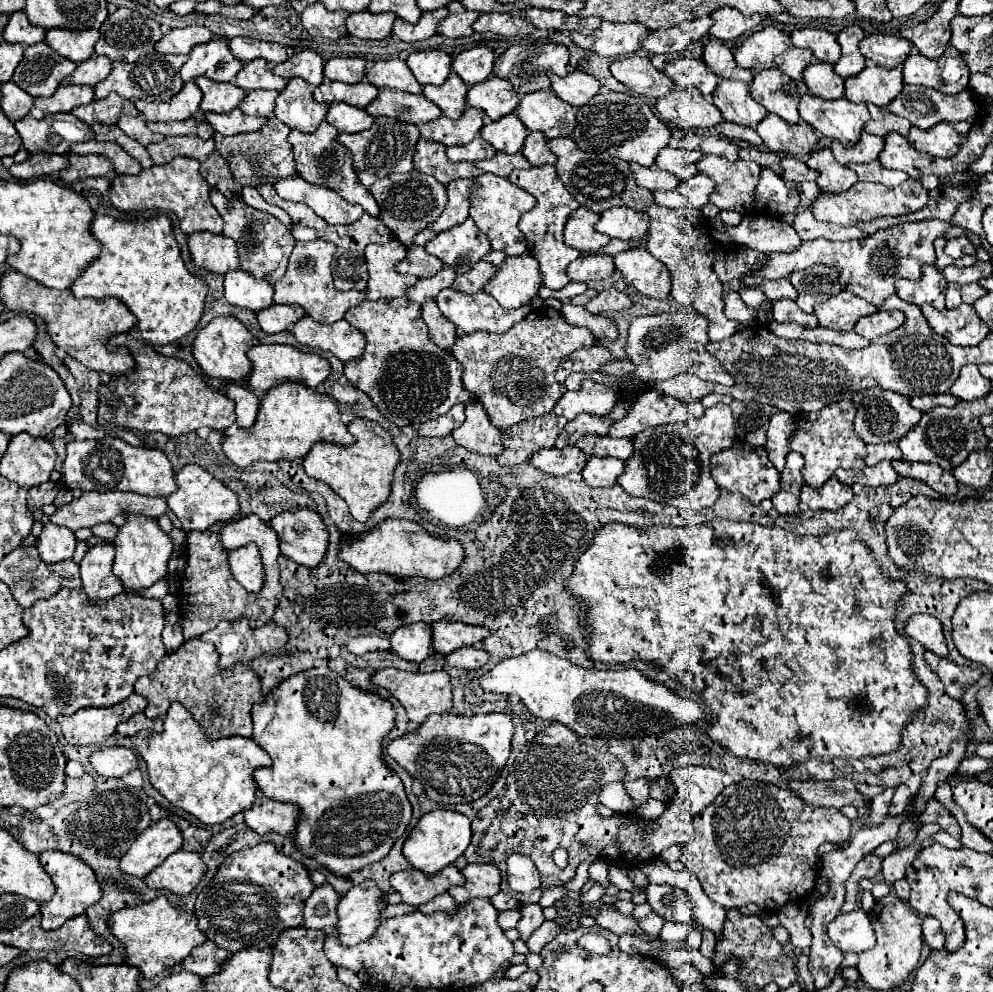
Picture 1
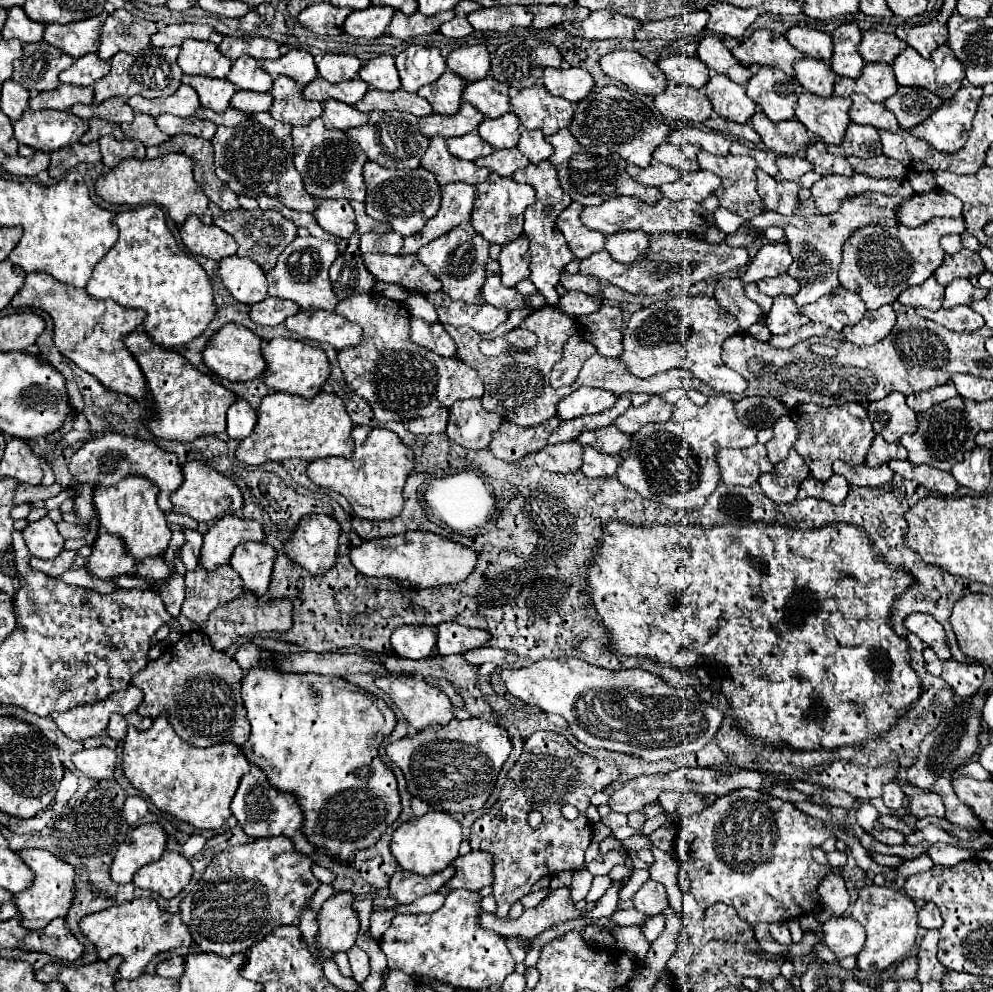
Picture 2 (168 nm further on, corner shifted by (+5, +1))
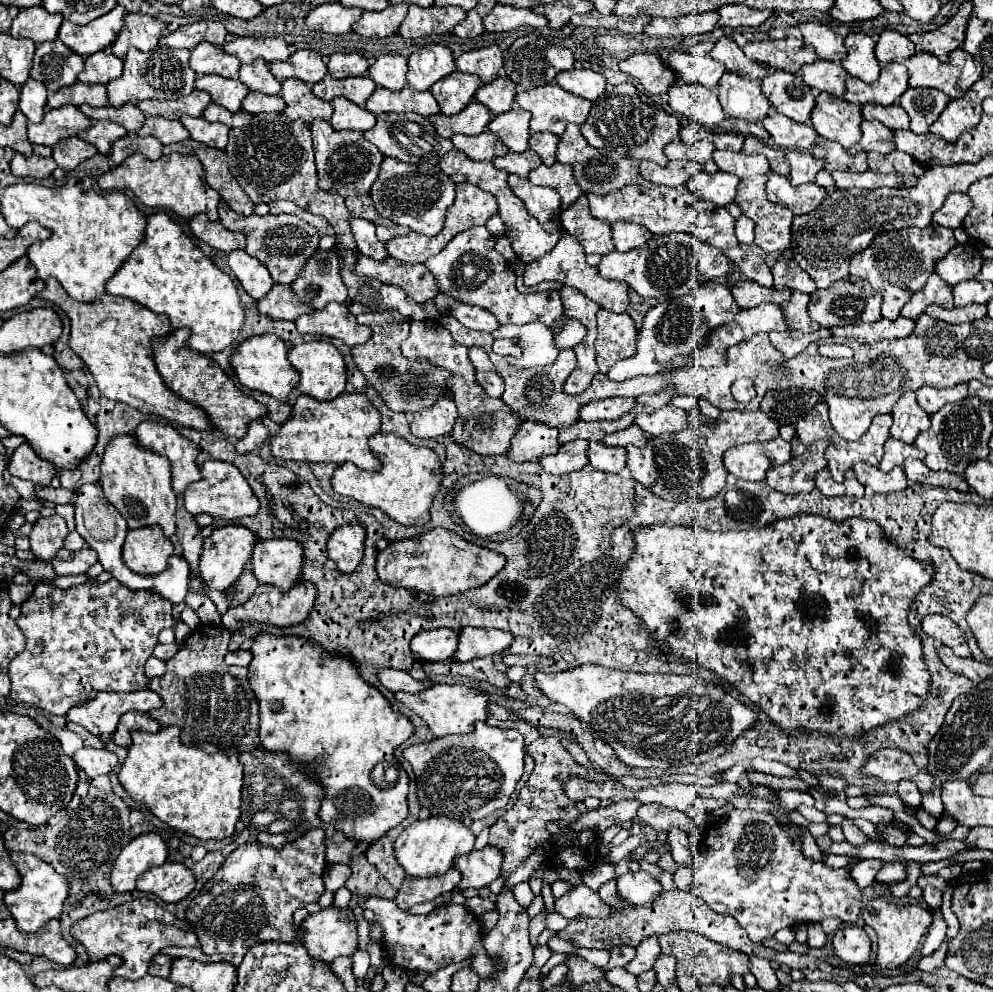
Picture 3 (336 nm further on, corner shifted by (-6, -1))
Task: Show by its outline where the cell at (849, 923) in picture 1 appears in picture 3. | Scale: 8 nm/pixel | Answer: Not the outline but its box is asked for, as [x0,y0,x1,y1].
[832,925,872,965]

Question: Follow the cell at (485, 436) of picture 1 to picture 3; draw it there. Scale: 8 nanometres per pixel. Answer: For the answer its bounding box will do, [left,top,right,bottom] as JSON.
[402,321,522,455]

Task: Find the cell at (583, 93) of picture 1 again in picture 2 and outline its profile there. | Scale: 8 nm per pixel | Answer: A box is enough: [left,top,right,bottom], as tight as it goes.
[543,67,595,103]

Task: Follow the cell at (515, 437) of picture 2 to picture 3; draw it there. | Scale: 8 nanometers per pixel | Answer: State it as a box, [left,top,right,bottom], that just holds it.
[508,421,558,463]

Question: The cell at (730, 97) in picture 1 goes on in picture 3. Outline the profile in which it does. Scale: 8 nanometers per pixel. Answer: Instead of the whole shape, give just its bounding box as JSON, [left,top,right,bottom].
[718,73,770,123]

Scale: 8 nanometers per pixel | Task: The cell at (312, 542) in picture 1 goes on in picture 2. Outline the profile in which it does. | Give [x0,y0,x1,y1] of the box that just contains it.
[285,515,339,575]

